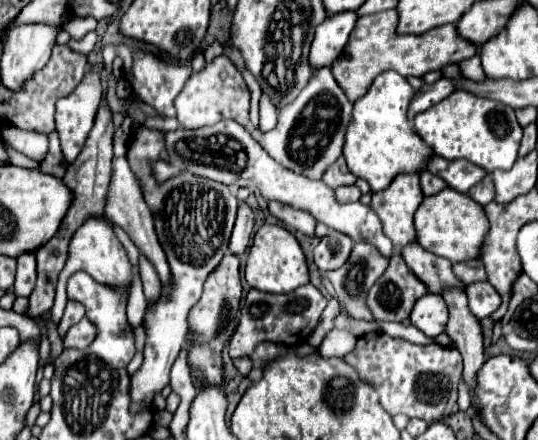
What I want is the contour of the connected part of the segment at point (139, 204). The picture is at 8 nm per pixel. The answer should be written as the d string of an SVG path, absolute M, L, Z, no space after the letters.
M126 156L116 157L112 160L112 176L110 176L110 188L108 188L108 200L106 200L106 210L104 210L104 216L114 222L116 226L124 228L128 232L128 236L132 238L132 242L138 246L140 252L144 252L144 256L156 266L158 270L158 276L160 276L160 282L164 282L164 286L168 284L168 278L170 278L170 268L168 268L168 262L166 262L166 256L158 244L158 238L156 238L156 232L154 232L154 222L152 222L152 212L150 208L146 206L144 198L142 198L142 190L140 190L140 184L134 176L130 166L128 166L128 160Z

